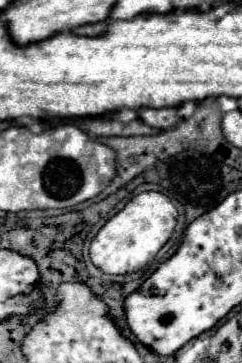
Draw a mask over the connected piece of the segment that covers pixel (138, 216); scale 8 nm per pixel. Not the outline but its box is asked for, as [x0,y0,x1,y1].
[90,191,178,275]

